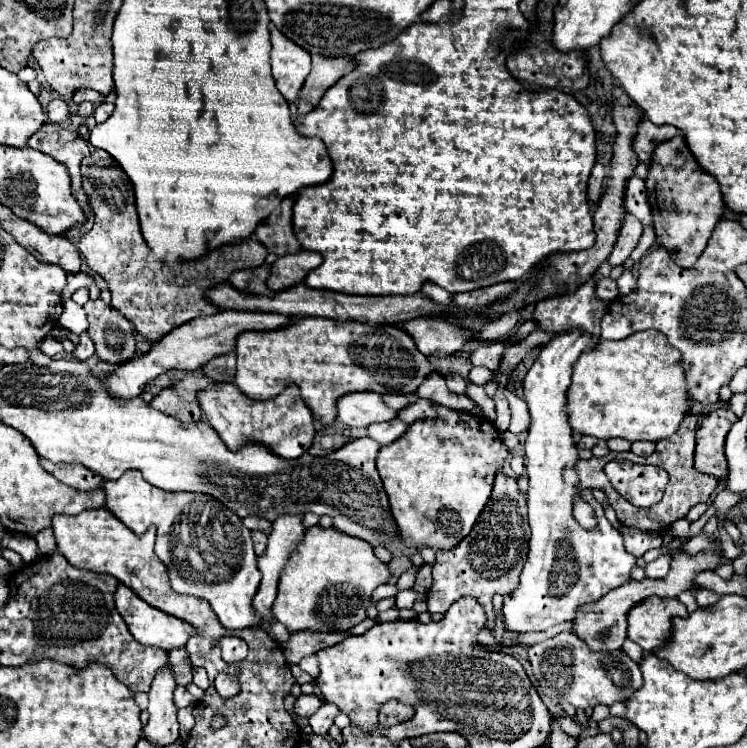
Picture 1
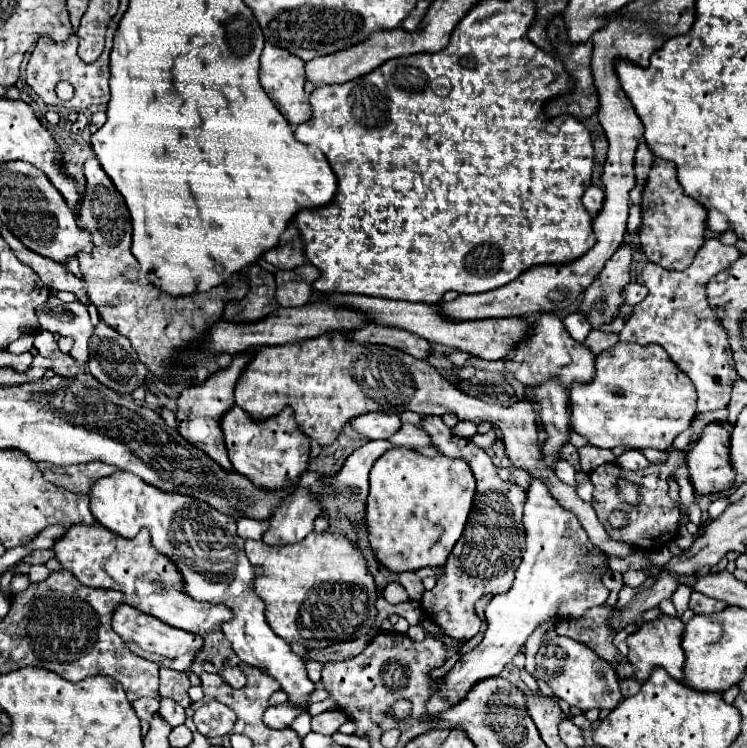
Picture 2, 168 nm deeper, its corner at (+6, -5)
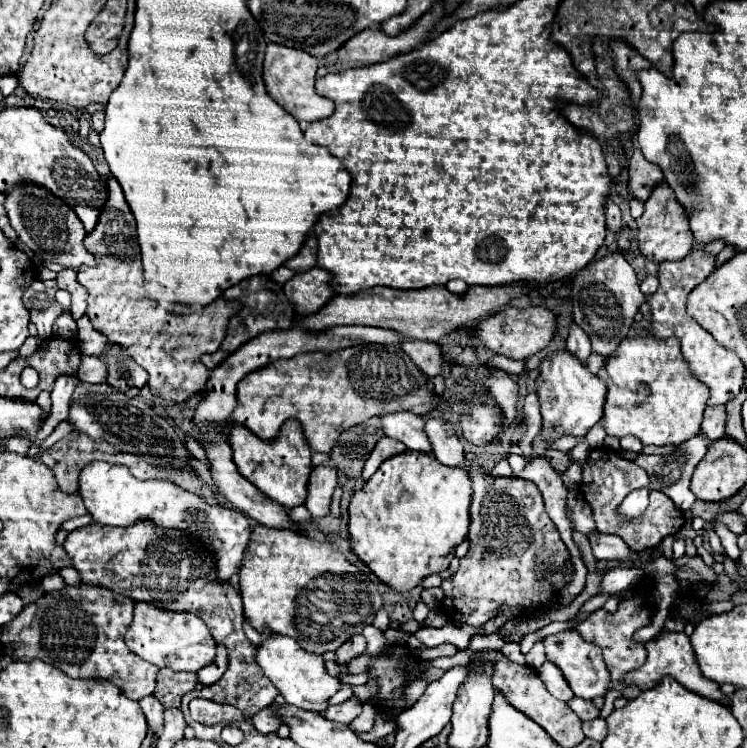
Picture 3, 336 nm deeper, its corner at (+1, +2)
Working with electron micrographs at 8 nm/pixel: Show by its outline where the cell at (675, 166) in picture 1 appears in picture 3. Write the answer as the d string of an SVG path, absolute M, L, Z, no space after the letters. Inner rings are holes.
M666 181L654 185L650 199L646 201L646 211L642 213L642 217L636 219L636 229L638 229L638 249L654 263L684 259L694 247L694 235L690 231L688 211L676 201L674 191Z

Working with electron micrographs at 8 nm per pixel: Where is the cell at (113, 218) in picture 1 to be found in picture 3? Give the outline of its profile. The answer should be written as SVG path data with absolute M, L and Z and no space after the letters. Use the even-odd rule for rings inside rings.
M106 177L108 199L100 211L96 227L86 235L86 249L98 257L96 267L82 265L78 281L88 289L88 317L92 325L102 331L110 343L118 343L130 351L138 365L142 365L150 379L148 385L154 395L182 403L206 387L210 371L200 363L200 355L214 353L224 335L228 319L242 307L240 301L218 297L214 303L196 313L172 315L166 313L164 323L156 323L156 301L146 293L140 251L136 245L136 221L124 199L122 187L114 177Z

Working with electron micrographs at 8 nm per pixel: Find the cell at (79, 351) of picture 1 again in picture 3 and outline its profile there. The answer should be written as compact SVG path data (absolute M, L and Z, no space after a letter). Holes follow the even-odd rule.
M76 373L74 375L60 375L56 381L54 381L54 389L52 389L52 411L50 411L50 417L46 419L46 429L42 429L42 437L38 439L38 445L34 445L34 449L28 451L30 457L38 455L38 447L40 443L54 431L54 427L66 419L66 413L68 413L68 407L70 407L70 397L72 397L72 391L74 387L78 385L78 377Z

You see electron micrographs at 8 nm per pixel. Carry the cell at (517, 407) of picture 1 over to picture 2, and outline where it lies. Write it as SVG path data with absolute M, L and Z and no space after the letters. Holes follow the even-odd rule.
M489 430L487 434L475 434L475 436L471 436L471 442L477 444L479 448L487 450L487 448L491 448L495 444L495 430Z

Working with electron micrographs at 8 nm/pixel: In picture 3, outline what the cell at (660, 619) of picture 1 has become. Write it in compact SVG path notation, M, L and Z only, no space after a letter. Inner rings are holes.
M676 631L658 633L652 641L646 643L646 651L648 651L646 663L640 669L630 673L632 675L632 683L638 685L642 691L654 687L664 675L672 675L686 689L690 689L694 693L700 693L700 695L704 695L708 699L716 699L720 703L728 703L728 697L722 695L720 685L714 683L714 681L706 681L706 677L702 677L702 673L698 673L698 665L694 661L694 651L690 649L690 639L688 639L688 635L684 631L680 631L680 633L676 633Z

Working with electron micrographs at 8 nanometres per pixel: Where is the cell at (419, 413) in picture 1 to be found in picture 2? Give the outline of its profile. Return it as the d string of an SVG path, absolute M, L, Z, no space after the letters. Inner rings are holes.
M423 416L421 428L429 432L433 444L439 446L441 454L445 454L447 458L469 460L477 482L467 526L445 564L445 576L441 576L437 580L437 586L425 592L421 600L427 618L441 626L447 636L457 640L469 640L479 632L481 626L481 618L475 614L473 608L475 602L485 594L509 592L509 588L513 586L515 570L521 564L521 556L525 552L525 530L521 520L525 506L525 490L517 484L503 482L497 476L497 470L487 452L465 438L453 436L451 428L447 428L441 418Z

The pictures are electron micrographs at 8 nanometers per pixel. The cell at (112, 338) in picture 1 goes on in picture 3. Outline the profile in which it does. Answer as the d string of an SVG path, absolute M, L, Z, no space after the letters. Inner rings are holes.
M108 343L102 361L108 367L108 383L116 389L128 389L128 387L144 387L148 381L148 373L130 357L128 349L122 345Z

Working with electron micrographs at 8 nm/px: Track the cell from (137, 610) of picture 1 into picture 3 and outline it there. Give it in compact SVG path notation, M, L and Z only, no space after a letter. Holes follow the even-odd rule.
M136 603L134 619L124 639L126 645L142 659L156 667L170 667L174 671L198 671L200 667L212 663L216 657L216 641L200 617L156 609L150 603Z

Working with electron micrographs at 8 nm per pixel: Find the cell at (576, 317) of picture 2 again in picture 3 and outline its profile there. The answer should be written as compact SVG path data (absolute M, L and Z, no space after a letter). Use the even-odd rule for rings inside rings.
M574 321L570 323L570 333L568 333L566 349L574 351L576 357L580 357L582 361L586 361L588 355L592 353L592 341L590 341L588 333L578 323L574 323Z

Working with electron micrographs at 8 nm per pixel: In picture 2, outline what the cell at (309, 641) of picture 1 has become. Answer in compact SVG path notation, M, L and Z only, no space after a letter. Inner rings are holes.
M361 636L357 640L349 640L349 642L341 642L341 644L331 644L325 650L311 650L309 658L317 660L321 664L337 662L337 660L347 660L347 658L353 658L359 652L363 652L369 642L371 642L369 636Z

